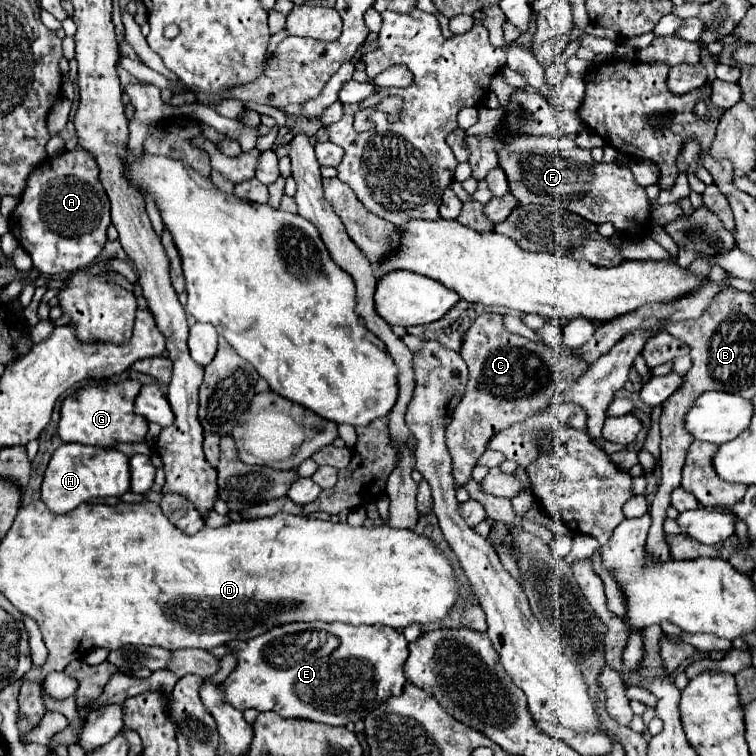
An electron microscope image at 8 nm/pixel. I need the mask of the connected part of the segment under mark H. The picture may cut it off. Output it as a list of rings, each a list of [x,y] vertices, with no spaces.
[[[63,443],[47,465],[41,485],[41,499],[53,513],[69,513],[93,497],[121,497],[129,489],[133,493],[145,493],[151,489],[153,479],[155,467],[147,455],[133,455],[129,473],[129,457],[117,449],[103,451],[99,447]]]

